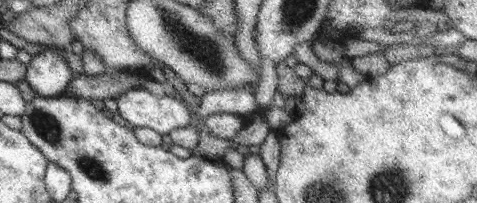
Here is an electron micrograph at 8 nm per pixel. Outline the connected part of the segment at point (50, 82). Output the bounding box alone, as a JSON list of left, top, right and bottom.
[25,46,76,98]

